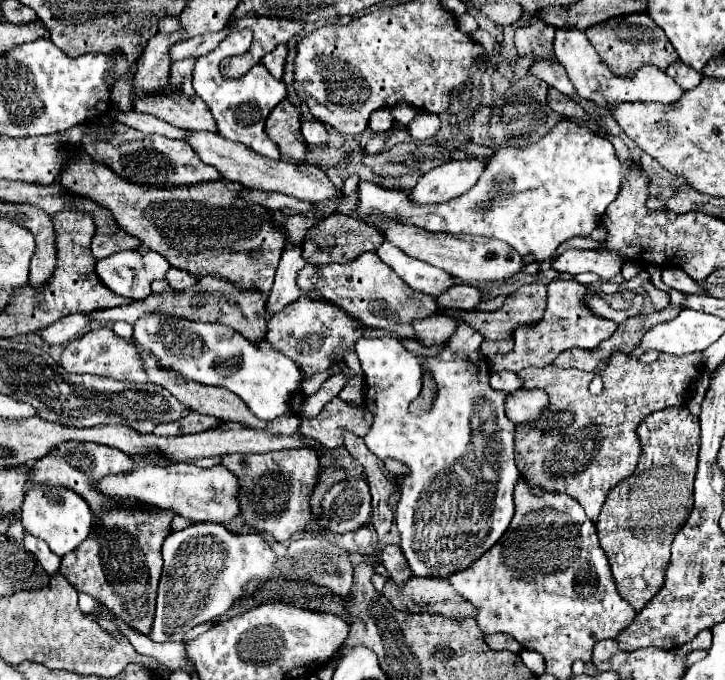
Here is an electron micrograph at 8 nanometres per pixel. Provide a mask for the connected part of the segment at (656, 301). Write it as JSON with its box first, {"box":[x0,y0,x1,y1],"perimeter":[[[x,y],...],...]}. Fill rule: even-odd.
{"box":[641,281,669,311],"perimeter":[[[645,281],[641,287],[647,291],[656,311],[661,311],[669,305],[669,295],[665,291],[655,288],[651,281]]]}

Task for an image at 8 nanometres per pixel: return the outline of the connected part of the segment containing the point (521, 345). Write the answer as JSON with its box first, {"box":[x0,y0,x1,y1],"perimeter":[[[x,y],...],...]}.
{"box":[489,280,617,371],"perimeter":[[[553,280],[547,285],[547,306],[541,321],[515,329],[515,347],[508,353],[497,353],[489,357],[491,371],[521,371],[525,367],[547,367],[555,357],[571,347],[593,349],[601,341],[609,339],[617,331],[617,323],[605,317],[589,313],[585,306],[586,287],[575,280]]]}

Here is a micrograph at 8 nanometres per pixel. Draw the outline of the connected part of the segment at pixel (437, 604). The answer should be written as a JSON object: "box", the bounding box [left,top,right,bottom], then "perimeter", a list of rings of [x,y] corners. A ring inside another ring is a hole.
{"box":[383,577,477,617],"perimeter":[[[411,577],[407,585],[399,587],[395,581],[387,581],[383,595],[391,601],[397,611],[407,613],[441,613],[445,617],[473,617],[477,609],[469,605],[449,583],[447,579],[425,579]]]}

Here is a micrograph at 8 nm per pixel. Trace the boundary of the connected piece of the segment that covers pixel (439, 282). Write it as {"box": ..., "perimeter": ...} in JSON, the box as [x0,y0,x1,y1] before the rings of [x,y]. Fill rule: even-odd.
{"box":[377,241,455,297],"perimeter":[[[383,241],[377,249],[377,255],[383,263],[387,263],[407,285],[413,289],[437,297],[437,293],[445,293],[449,285],[455,285],[453,277],[449,273],[439,271],[433,265],[425,265],[423,261],[417,261],[415,257],[409,257],[401,249],[395,249],[389,241]]]}

